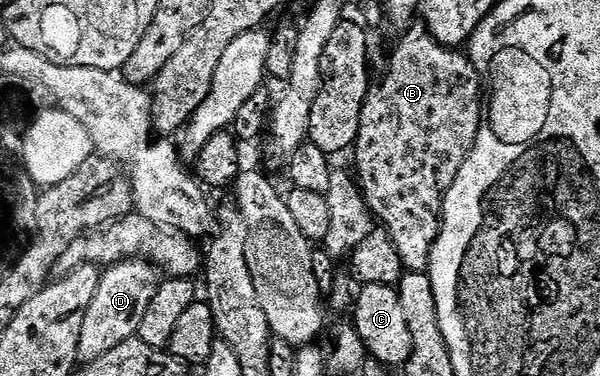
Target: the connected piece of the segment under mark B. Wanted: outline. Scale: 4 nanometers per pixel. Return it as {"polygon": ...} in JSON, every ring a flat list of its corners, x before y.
{"polygon":[[413,24,399,35,400,43,392,50,392,59,388,62,388,71,381,76,380,82,373,81,368,88,368,95,362,104,362,120,358,128,358,136,354,147,354,155,356,154,356,170,358,181,360,183,360,191,364,193,364,199,368,205,368,209,372,212,372,217,394,240,394,244,398,248,399,255,402,256,402,264,405,271,408,272,424,272,427,271,428,261,432,255,432,246,438,240,440,235,440,219,444,212,444,197,450,188,450,184,454,184,454,180,458,176,458,172,462,168,462,164,470,156,470,152,476,147,476,137,480,131,480,123,482,121,482,98,480,102,480,89,482,83,478,72,474,68,472,59,467,53,461,52,459,49,451,46,443,46,438,44,438,40,434,40,434,36,428,31,427,26,423,24]]}

